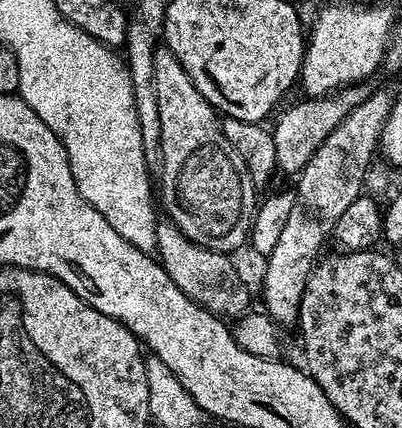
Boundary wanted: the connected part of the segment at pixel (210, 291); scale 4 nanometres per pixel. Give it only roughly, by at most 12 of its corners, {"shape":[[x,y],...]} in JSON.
{"shape":[[157,225],[155,255],[188,299],[218,317],[250,310],[228,254]]}

